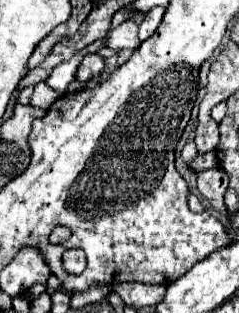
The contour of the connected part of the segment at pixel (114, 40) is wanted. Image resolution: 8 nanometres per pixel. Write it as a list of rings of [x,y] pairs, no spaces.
[[[124,21],[108,35],[110,49],[136,49],[141,41],[138,38],[138,25],[132,21]]]

